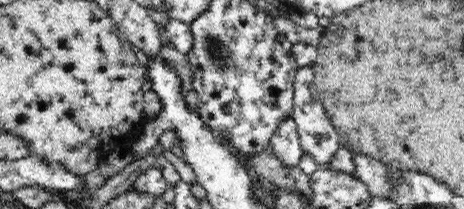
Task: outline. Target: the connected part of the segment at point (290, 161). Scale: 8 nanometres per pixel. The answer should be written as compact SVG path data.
M293 119L285 120L278 127L277 132L271 138L269 150L280 160L280 164L286 170L298 167L303 154L298 135L296 135L296 125Z

